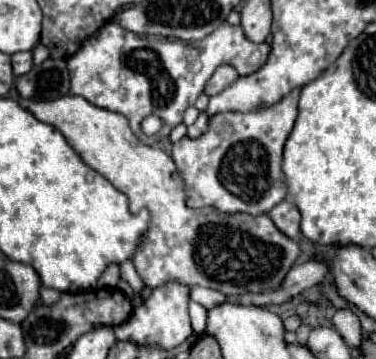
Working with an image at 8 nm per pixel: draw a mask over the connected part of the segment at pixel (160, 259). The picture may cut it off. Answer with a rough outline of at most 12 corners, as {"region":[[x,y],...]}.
{"region":[[82,96],[30,102],[150,212],[146,286],[232,298],[282,286],[302,252],[266,214],[190,208],[172,156]]}

